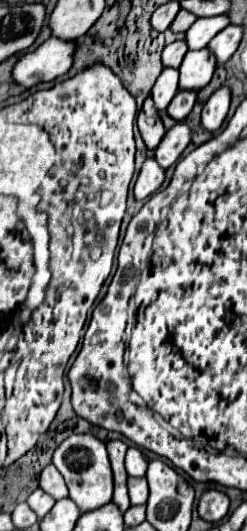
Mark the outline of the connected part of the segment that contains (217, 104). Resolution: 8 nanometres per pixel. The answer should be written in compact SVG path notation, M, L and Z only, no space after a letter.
M219 88L213 92L213 96L205 102L203 112L201 112L201 126L209 132L215 132L221 128L227 110L229 110L229 102L231 102L231 92L227 92L227 88Z

